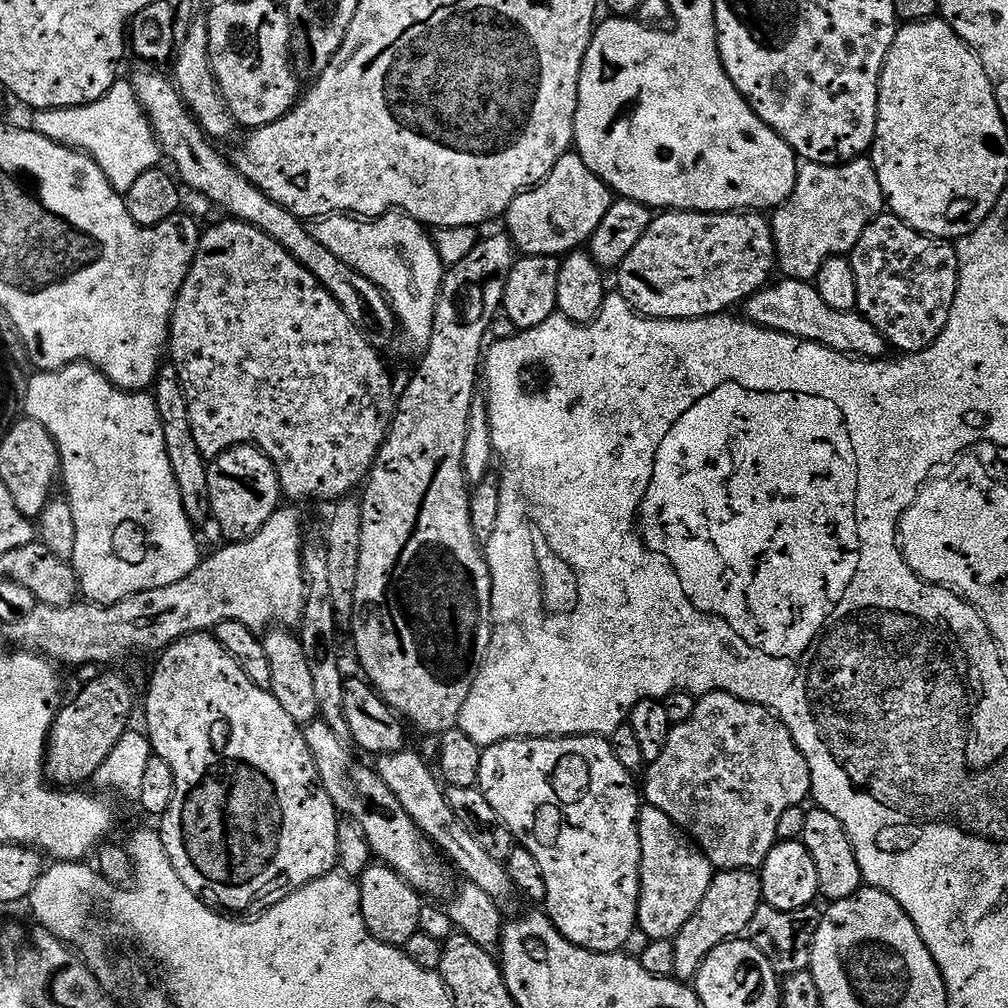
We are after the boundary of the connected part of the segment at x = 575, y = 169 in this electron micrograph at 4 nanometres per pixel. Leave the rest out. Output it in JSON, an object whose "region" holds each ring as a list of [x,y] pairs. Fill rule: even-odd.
{"region":[[[570,150],[565,156],[558,158],[554,170],[544,179],[543,184],[538,184],[535,188],[521,192],[514,198],[514,202],[510,202],[506,213],[506,221],[508,220],[506,232],[524,256],[560,258],[589,243],[607,211],[610,210],[613,201],[612,189],[593,174],[590,166],[586,166],[586,162],[580,157],[579,152]]]}

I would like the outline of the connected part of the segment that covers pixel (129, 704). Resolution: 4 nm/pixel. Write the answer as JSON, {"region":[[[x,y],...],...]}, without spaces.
{"region":[[[116,672],[94,677],[77,694],[76,700],[69,704],[67,701],[56,717],[46,749],[46,772],[51,783],[80,786],[83,780],[91,781],[124,733],[129,731],[131,724],[128,723],[135,708],[137,711],[138,700],[136,704],[136,692],[131,682]]]}

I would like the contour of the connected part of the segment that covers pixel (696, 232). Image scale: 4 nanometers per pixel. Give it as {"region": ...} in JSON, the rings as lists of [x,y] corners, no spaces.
{"region":[[[664,210],[653,219],[652,224],[646,230],[646,240],[640,240],[627,258],[625,258],[626,268],[618,268],[618,278],[620,285],[618,291],[626,298],[626,302],[635,312],[654,320],[701,320],[704,316],[718,316],[732,310],[732,307],[759,292],[773,279],[772,268],[777,267],[776,240],[772,236],[772,226],[767,215],[756,210],[744,210],[741,212],[726,212],[723,214],[709,214],[707,212],[690,212],[687,210]]]}

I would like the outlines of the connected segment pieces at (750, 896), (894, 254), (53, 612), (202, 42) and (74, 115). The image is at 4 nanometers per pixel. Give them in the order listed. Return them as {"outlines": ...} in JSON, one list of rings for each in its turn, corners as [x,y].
{"outlines":[[[[751,869],[717,871],[710,882],[710,890],[706,890],[706,898],[702,898],[700,909],[674,938],[676,976],[684,982],[695,981],[702,962],[715,948],[747,931],[762,901],[761,882],[755,871]]],[[[881,214],[868,223],[850,259],[857,280],[859,315],[877,328],[891,347],[911,354],[940,338],[960,281],[960,259],[947,239],[927,236],[894,214]]],[[[281,506],[276,509],[270,522],[262,526],[257,536],[229,543],[229,548],[214,553],[209,560],[208,557],[201,559],[200,565],[189,576],[182,578],[182,582],[174,582],[174,586],[146,590],[111,606],[91,602],[75,602],[61,608],[38,606],[34,614],[26,618],[26,622],[11,625],[7,629],[8,636],[16,643],[13,645],[43,654],[49,660],[63,665],[62,663],[108,664],[111,660],[120,660],[123,656],[130,655],[131,652],[155,653],[182,636],[214,630],[227,620],[237,620],[253,630],[268,630],[273,625],[292,630],[303,620],[304,604],[307,602],[308,588],[305,584],[302,554],[305,545],[306,538],[300,529],[299,514],[292,508]]],[[[197,18],[192,22],[192,30],[188,33],[186,42],[182,46],[180,56],[174,62],[176,76],[174,83],[180,89],[184,103],[188,105],[189,112],[196,117],[200,129],[204,135],[213,141],[228,140],[238,130],[238,123],[228,108],[220,85],[216,83],[216,75],[212,72],[212,59],[208,49],[208,21],[204,18]]],[[[118,82],[98,102],[90,102],[77,108],[36,110],[31,115],[31,131],[47,130],[53,140],[62,141],[66,147],[92,157],[108,175],[115,192],[123,193],[130,189],[142,174],[161,163],[160,141],[156,139],[152,121],[140,104],[140,98],[131,83]]]]}

